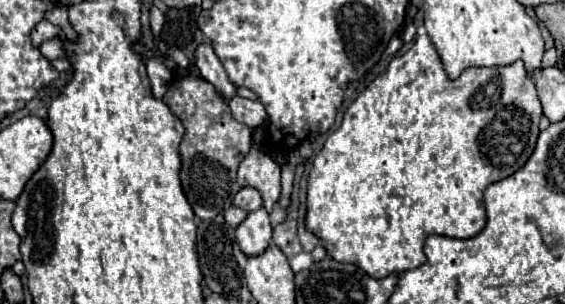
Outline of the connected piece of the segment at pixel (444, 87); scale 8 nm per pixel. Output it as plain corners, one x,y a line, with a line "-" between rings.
419,34
415,38
415,44
401,56
395,56
387,70
377,76
347,108
341,126
329,134
325,140
323,150
317,154
309,180
307,180
307,216
305,216
305,228
321,238
325,242
327,254
337,262
357,264
363,272
367,272
371,278
385,278
389,274
401,274
407,270
413,270
425,262
423,254
423,242
431,234
441,234
449,238
473,238
479,234
485,226
485,206
483,206
483,192
489,184
499,182
511,174
515,174
519,168
525,166
529,156
535,150
537,134
539,134
539,118
541,118
541,102
535,90
535,84
531,78
527,78
525,68
521,62
501,68
467,68
457,80
449,80
443,72
441,60
437,50
433,48
427,34

